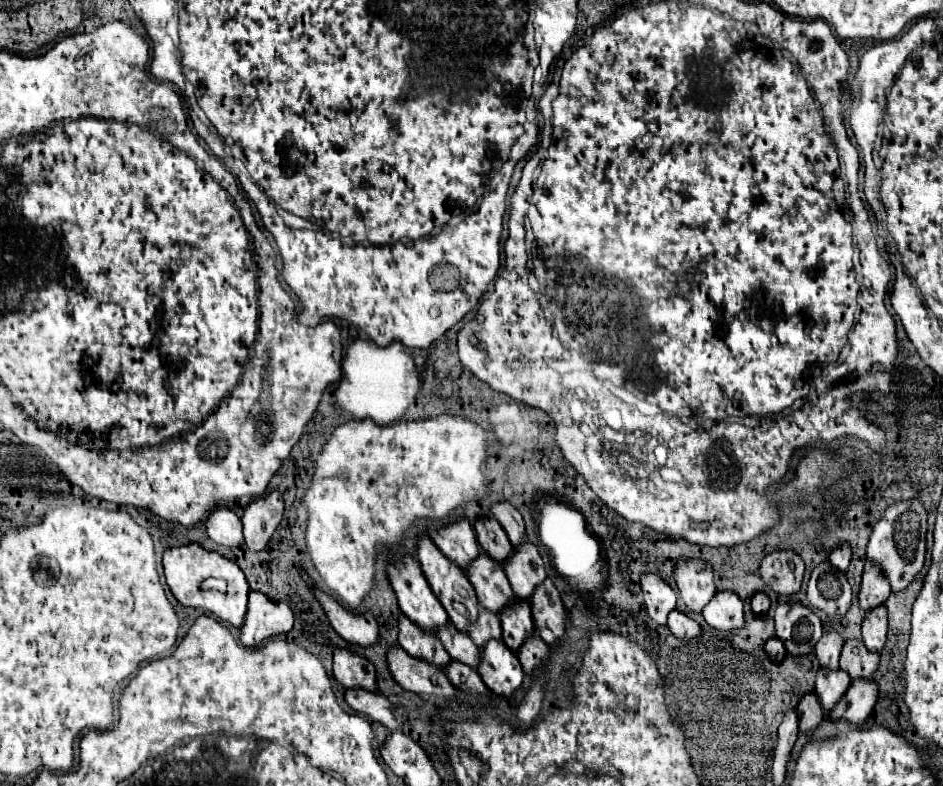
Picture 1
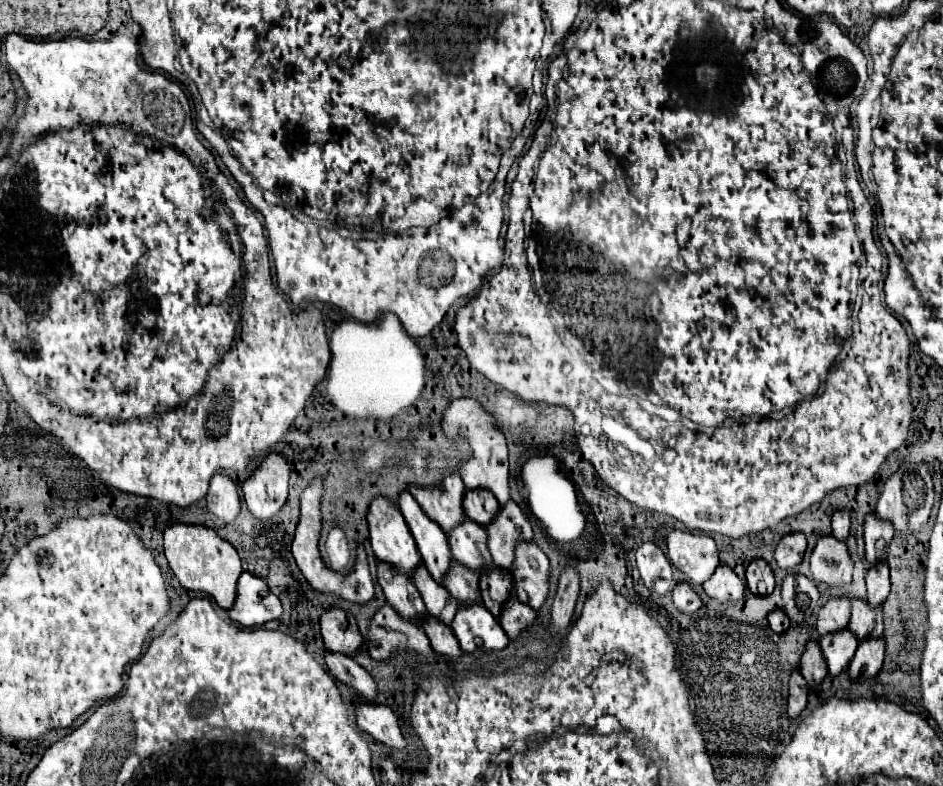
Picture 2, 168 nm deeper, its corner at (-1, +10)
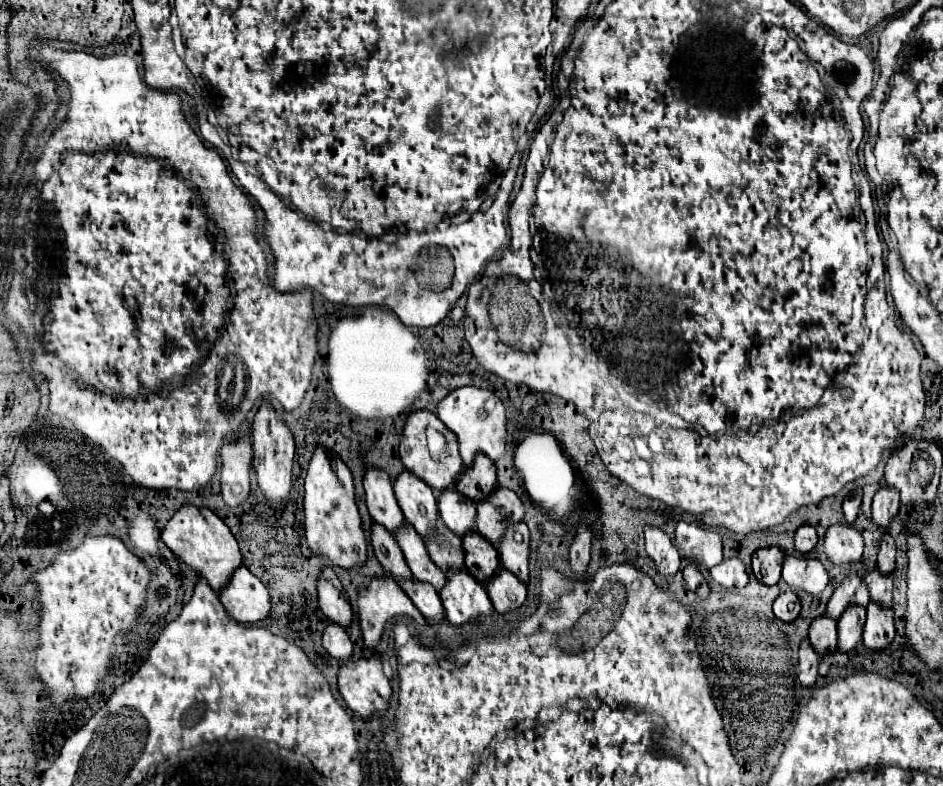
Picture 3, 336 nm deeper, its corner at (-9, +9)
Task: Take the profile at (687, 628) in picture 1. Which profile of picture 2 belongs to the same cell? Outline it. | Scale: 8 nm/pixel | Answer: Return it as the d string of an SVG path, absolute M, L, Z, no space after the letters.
M676 584L676 588L672 590L672 600L674 600L674 606L684 614L694 614L702 606L698 594L688 584Z

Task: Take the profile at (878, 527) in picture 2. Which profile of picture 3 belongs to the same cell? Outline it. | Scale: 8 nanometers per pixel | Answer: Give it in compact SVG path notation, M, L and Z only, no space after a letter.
M882 487L872 501L872 519L880 527L888 527L892 517L898 513L900 507L900 495L898 491L890 487Z

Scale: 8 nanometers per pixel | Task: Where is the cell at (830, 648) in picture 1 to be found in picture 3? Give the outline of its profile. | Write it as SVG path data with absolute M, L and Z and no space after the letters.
M850 573L850 575L844 577L844 581L832 593L832 597L828 601L828 607L826 607L826 615L838 619L848 605L858 603L858 605L866 607L868 601L870 601L870 593L866 591L866 583L862 581L860 575Z

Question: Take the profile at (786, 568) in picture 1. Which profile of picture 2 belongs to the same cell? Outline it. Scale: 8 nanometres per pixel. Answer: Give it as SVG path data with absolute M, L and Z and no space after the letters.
M796 532L790 536L784 536L778 546L774 548L774 560L780 568L788 570L788 568L796 568L806 552L806 538L804 534Z

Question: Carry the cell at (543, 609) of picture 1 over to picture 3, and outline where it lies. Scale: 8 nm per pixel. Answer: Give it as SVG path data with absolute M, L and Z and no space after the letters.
M510 523L502 535L502 543L498 545L498 557L502 559L502 567L514 571L522 583L528 583L528 547L530 533L526 523Z

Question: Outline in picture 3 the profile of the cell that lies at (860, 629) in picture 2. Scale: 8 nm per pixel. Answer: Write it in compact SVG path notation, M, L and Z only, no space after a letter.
M874 567L864 575L864 581L868 583L870 597L874 601L878 601L884 607L892 607L892 575L882 575L878 567Z

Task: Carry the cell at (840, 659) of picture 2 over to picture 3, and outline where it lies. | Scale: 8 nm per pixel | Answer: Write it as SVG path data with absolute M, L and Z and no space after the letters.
M850 605L838 619L838 649L848 653L862 639L862 627L866 619L866 607Z

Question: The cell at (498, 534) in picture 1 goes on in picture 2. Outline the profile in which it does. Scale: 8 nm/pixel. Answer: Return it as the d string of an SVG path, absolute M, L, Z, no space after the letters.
M468 490L464 498L464 508L470 520L480 526L488 526L498 516L500 504L488 490Z

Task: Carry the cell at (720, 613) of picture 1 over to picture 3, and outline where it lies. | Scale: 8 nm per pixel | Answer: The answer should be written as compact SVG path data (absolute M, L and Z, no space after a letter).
M724 559L718 563L718 567L710 569L710 575L716 583L722 587L744 587L748 583L748 573L746 567L740 559Z

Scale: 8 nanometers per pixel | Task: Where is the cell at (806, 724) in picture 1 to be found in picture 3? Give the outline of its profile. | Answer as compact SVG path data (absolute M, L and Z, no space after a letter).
M826 615L814 619L810 625L808 637L820 657L824 657L826 653L834 653L836 651L836 619L830 619Z

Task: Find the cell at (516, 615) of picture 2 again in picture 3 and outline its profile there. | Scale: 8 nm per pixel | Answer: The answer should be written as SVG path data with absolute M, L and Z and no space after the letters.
M502 567L502 571L498 571L498 579L490 579L490 583L486 583L486 593L494 609L498 613L506 613L524 603L526 585L514 573Z

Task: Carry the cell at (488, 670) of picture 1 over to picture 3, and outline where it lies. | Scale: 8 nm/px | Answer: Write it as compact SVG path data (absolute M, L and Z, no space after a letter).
M454 571L454 575L446 575L446 587L438 591L438 595L452 625L462 625L480 615L494 613L486 589L466 571Z

